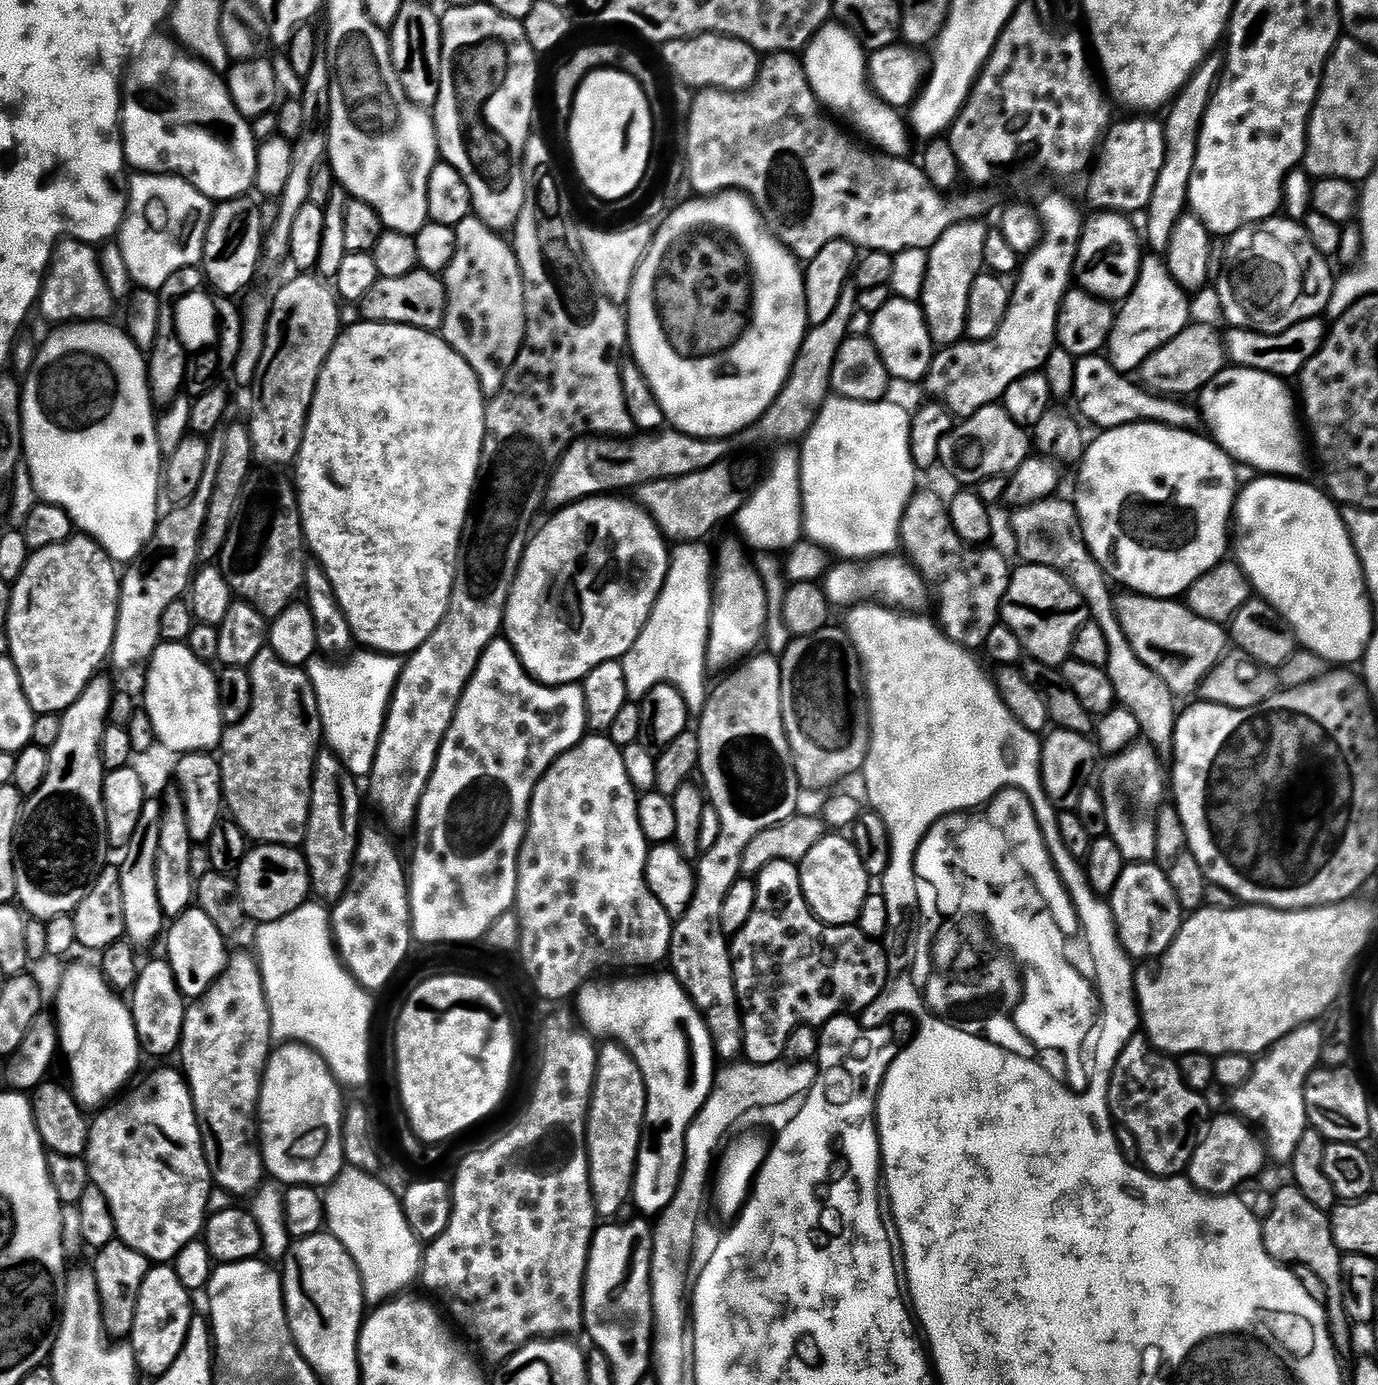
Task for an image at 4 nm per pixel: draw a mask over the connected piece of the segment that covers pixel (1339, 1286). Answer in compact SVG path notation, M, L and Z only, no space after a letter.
M1295 1186L1276 1188L1274 1210L1270 1218L1262 1221L1264 1245L1270 1258L1278 1264L1314 1270L1326 1286L1326 1308L1330 1313L1330 1324L1340 1324L1340 1316L1347 1316L1343 1305L1343 1262L1342 1253L1334 1242L1332 1221L1329 1213L1318 1210Z

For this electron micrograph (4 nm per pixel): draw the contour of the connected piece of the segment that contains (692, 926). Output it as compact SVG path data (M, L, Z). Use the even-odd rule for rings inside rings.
M753 655L745 659L735 670L723 677L724 681L716 689L707 693L704 711L699 713L700 728L700 767L699 775L706 789L707 799L718 812L721 830L718 840L699 857L695 865L696 889L692 895L686 914L682 914L673 923L672 941L668 951L668 960L672 968L671 975L676 977L681 986L688 991L688 997L702 1014L712 1035L712 1047L721 1061L729 1061L741 1055L744 1046L744 1023L740 1021L740 1003L734 982L732 969L732 950L729 933L722 930L722 906L726 906L726 894L730 894L730 886L741 879L742 854L746 846L762 830L770 830L770 826L778 826L778 822L786 822L797 815L800 804L800 779L792 761L792 747L784 725L784 703L782 702L782 673L780 660L775 655Z

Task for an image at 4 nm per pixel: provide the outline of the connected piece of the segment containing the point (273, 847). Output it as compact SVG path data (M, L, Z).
M261 844L245 855L235 873L243 915L250 921L269 924L298 910L310 896L311 876L307 859L299 847L287 844Z

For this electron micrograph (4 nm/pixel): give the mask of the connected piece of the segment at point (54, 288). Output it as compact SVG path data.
M61 239L52 251L52 261L40 285L38 312L53 320L56 326L69 322L104 322L111 317L108 315L112 312L112 303L114 297L110 286L106 286L97 249L81 240Z

